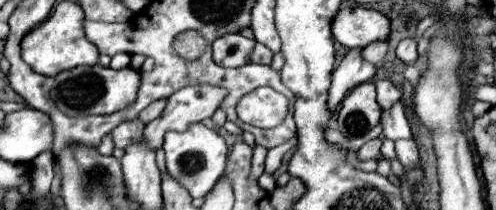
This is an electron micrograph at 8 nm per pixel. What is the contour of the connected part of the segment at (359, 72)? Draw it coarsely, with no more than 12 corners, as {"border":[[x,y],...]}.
{"border":[[350,49],[332,73],[330,111],[350,89],[370,81],[376,67]]}

